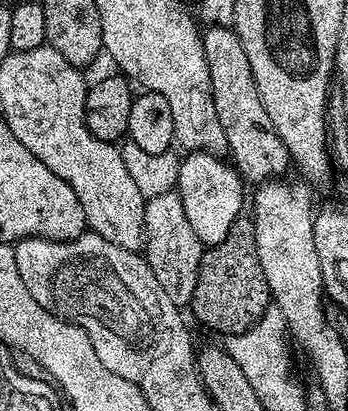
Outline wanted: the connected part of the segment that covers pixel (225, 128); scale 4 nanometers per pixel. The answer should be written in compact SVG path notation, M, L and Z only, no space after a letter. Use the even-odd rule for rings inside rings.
M212 25L203 32L206 69L210 69L210 89L214 97L214 109L218 109L218 121L222 121L222 133L228 142L226 151L230 162L248 185L259 185L279 180L290 168L288 150L278 137L278 129L270 121L258 97L258 85L254 85L254 73L250 73L250 60L235 30L228 25Z

